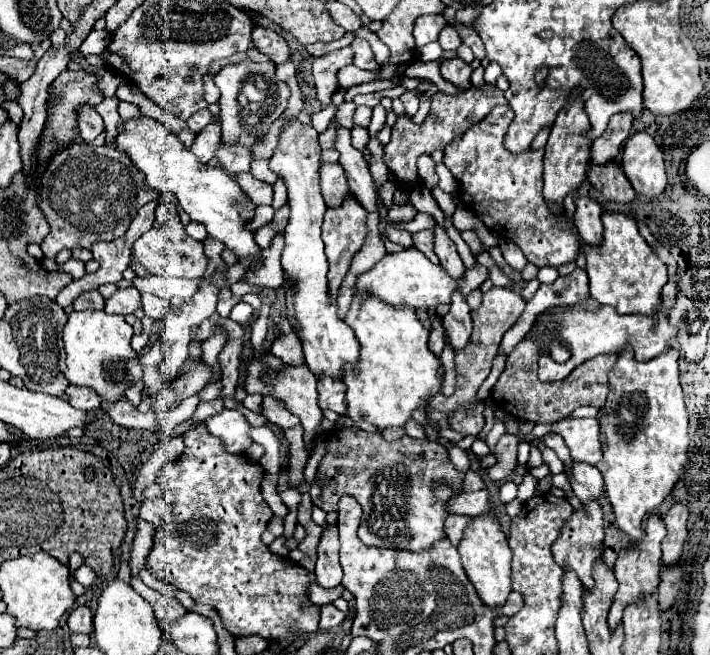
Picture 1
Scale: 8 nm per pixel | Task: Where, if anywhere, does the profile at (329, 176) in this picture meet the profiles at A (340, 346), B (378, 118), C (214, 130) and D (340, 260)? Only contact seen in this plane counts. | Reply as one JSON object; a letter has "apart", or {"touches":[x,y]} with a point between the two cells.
{"A":{"touches":[319,185]},"B":"apart","C":"apart","D":{"touches":[341,202]}}

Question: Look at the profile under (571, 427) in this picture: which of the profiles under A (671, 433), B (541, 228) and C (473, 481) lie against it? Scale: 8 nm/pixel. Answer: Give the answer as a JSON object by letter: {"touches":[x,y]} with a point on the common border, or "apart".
{"A":{"touches":[600,442]},"B":"apart","C":"apart"}

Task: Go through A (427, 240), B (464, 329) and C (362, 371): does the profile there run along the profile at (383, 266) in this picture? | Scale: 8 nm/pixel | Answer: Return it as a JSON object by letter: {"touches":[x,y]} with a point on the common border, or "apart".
{"A":{"touches":[425,255]},"B":{"touches":[459,292]},"C":{"touches":[386,302]}}

